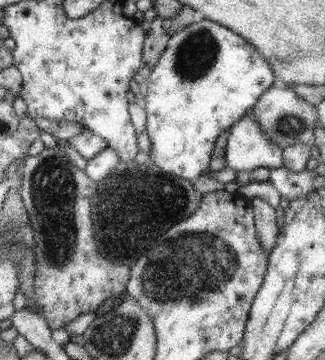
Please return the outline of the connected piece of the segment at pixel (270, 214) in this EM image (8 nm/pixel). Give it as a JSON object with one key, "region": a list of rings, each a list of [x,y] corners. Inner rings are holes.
{"region":[[[252,198],[250,203],[258,242],[262,245],[262,250],[271,252],[279,233],[278,223],[276,222],[276,209],[260,198]]]}

